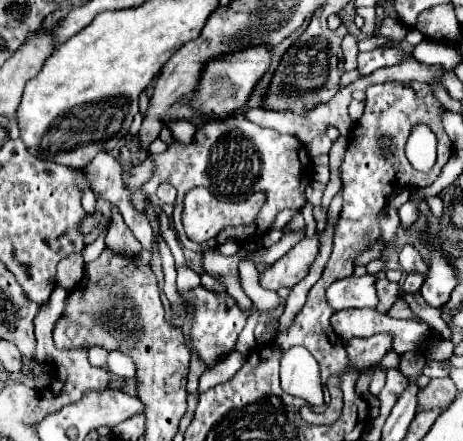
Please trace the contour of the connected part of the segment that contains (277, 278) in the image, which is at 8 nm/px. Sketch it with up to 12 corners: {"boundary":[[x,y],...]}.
{"boundary":[[318,233],[260,273],[268,291],[292,289],[318,255]]}

